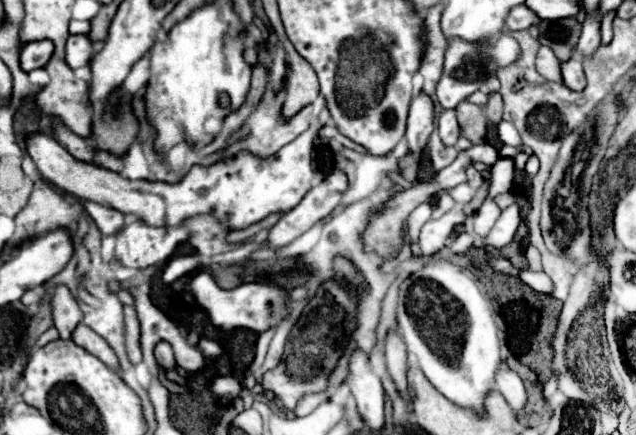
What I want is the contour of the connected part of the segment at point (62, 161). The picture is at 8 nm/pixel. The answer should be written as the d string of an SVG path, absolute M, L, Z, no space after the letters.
M328 107L316 119L308 131L296 137L292 143L282 147L274 157L258 159L250 153L240 153L236 159L220 161L210 167L192 167L188 175L176 183L150 183L150 181L130 181L120 177L118 173L100 169L92 163L76 161L52 135L48 133L30 133L26 137L26 151L34 159L40 175L50 181L52 185L82 197L96 201L100 205L112 207L120 213L132 213L134 217L142 219L148 225L178 225L186 217L198 213L212 213L212 209L228 211L228 227L230 229L244 229L252 223L262 221L270 213L286 213L294 209L302 197L312 189L312 149L314 141L318 139L318 131L328 125L330 111Z

